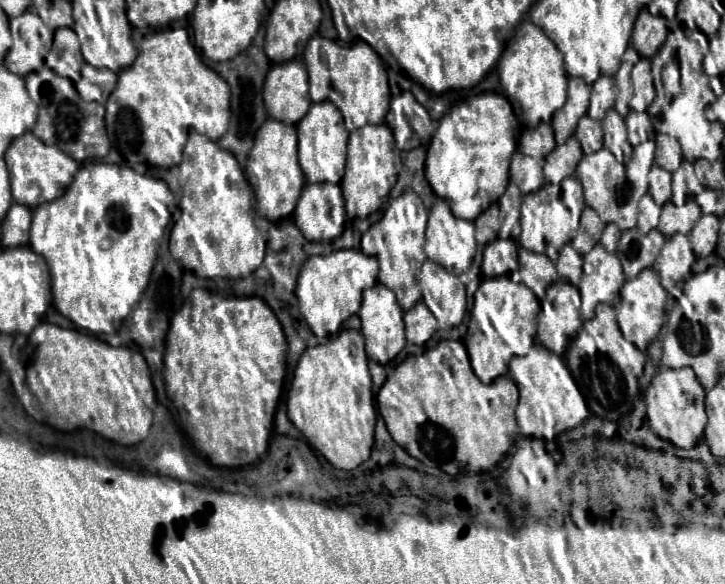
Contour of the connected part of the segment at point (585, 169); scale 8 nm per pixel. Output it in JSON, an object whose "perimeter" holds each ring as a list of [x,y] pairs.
{"perimeter":[[[602,147],[599,151],[585,155],[581,159],[581,163],[577,165],[575,177],[583,183],[585,203],[601,217],[601,221],[615,223],[623,231],[623,229],[633,229],[637,223],[637,203],[641,195],[645,195],[647,191],[647,171],[651,167],[651,159],[649,159],[649,153],[647,151],[643,153],[641,147],[633,151],[631,181],[625,177],[625,173],[620,174],[614,171],[617,166],[614,155],[607,148]]]}

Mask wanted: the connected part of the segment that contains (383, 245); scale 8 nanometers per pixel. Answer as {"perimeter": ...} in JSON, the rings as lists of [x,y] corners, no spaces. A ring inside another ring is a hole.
{"perimeter":[[[405,191],[403,195],[391,199],[385,209],[383,217],[371,225],[361,239],[361,251],[365,255],[379,259],[379,283],[389,287],[397,303],[403,311],[411,309],[421,299],[421,289],[417,283],[417,273],[427,259],[423,253],[425,243],[425,225],[427,225],[427,209],[421,197],[415,191]]]}

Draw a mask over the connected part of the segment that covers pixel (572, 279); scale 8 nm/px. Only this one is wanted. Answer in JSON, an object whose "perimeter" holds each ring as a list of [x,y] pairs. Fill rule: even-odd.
{"perimeter":[[[565,245],[559,251],[559,261],[555,263],[555,269],[561,279],[565,279],[571,285],[577,285],[581,279],[581,265],[583,265],[581,255],[571,245]]]}

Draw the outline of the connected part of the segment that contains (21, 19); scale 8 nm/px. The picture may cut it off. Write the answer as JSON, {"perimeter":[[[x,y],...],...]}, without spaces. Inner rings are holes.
{"perimeter":[[[28,7],[23,15],[11,19],[13,47],[5,57],[5,67],[21,77],[39,71],[43,57],[51,50],[54,33],[37,11]]]}

